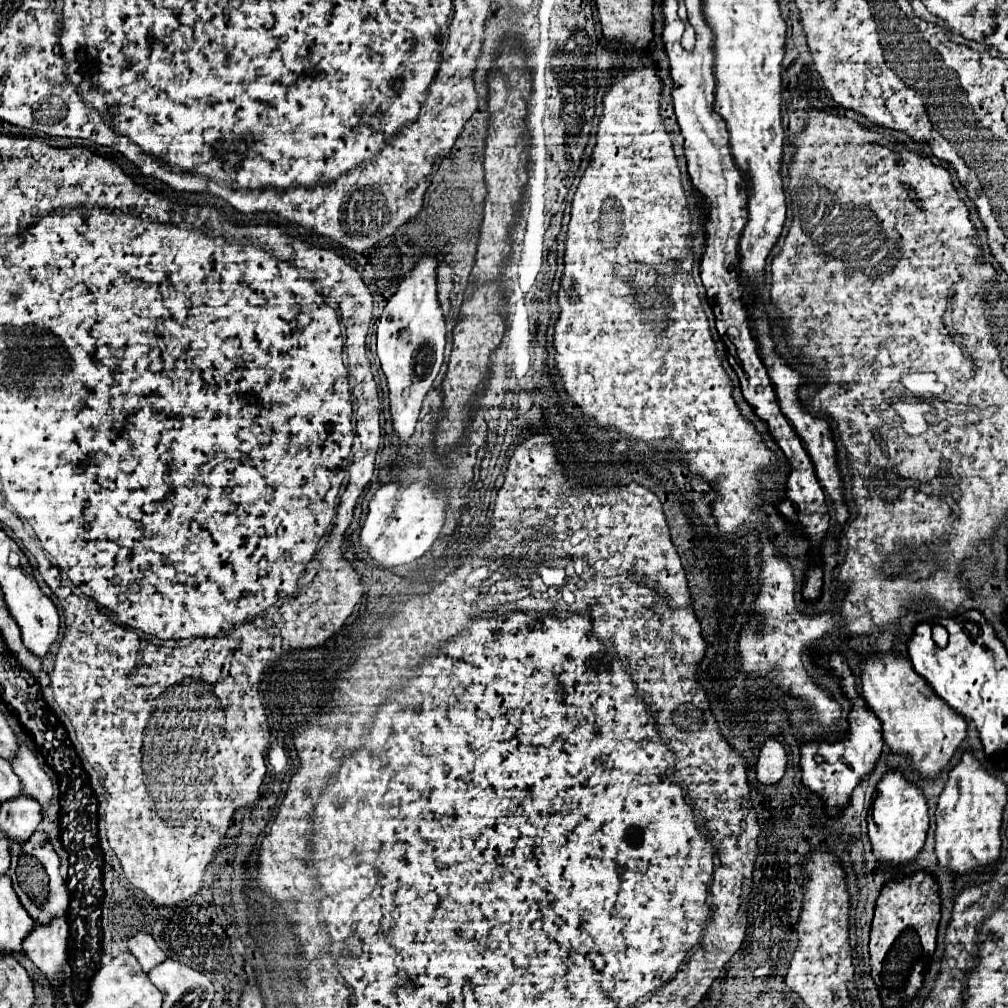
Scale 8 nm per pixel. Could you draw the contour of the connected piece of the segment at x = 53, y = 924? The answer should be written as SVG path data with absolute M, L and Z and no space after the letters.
M57 917L57 921L49 921L49 925L35 925L33 933L25 937L23 951L27 957L45 973L51 981L51 987L57 989L63 979L63 963L67 959L67 937L69 927L65 917Z

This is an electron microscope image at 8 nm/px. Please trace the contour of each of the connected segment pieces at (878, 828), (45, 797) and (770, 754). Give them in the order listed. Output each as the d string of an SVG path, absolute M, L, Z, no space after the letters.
M891 769L877 783L877 795L867 821L869 821L869 839L873 845L873 855L883 865L907 863L913 857L917 857L917 853L925 843L925 835L929 827L925 795L915 783L907 781L901 775L901 771Z
M17 741L17 757L13 757L11 767L17 773L17 777L21 779L23 791L27 791L29 795L33 795L41 803L41 807L47 809L49 801L51 801L51 795L53 795L51 779L39 767L37 755L33 753L33 749L27 743Z
M767 739L761 747L759 761L755 765L757 781L763 785L777 783L785 773L785 765L787 765L787 755L783 745L776 739Z

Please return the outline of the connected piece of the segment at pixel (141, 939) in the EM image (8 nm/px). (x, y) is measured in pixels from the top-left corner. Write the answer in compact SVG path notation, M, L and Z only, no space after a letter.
M137 933L135 937L131 937L127 941L127 945L129 945L129 951L141 963L145 973L151 971L153 967L157 967L159 963L163 963L167 959L167 955L159 949L159 945L155 943L155 939L149 933Z

